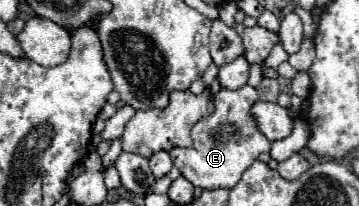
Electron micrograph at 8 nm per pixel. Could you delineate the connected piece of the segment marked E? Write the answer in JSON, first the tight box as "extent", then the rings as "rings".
{"extent":[170,85,270,189],"rings":[[[244,85],[242,89],[220,89],[214,97],[214,113],[200,119],[192,127],[192,147],[182,149],[176,147],[170,151],[174,167],[180,169],[180,173],[194,185],[202,189],[218,189],[228,187],[232,189],[242,173],[258,159],[260,153],[270,151],[270,141],[256,131],[256,125],[250,115],[252,103],[258,101],[258,91],[250,85]]]}

